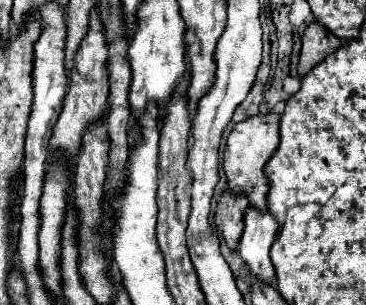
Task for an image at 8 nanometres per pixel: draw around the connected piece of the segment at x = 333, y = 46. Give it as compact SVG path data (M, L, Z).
M312 21L302 35L302 51L298 63L298 75L306 75L316 63L324 61L330 53L340 47L340 39L330 33L318 21Z

